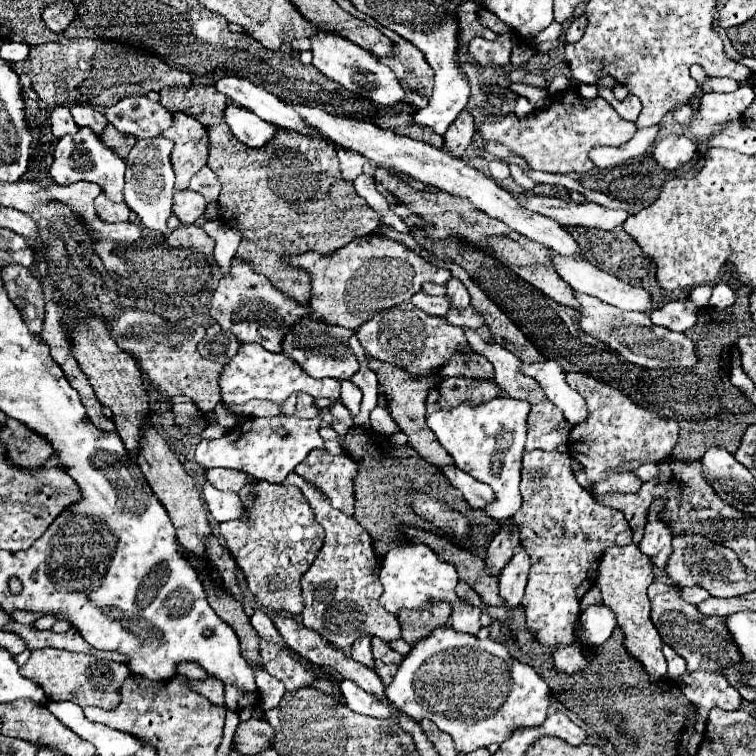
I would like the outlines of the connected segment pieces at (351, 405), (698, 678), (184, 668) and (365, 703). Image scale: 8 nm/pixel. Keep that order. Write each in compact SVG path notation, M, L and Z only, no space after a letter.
M342 380L340 382L340 400L342 404L352 412L358 414L360 410L360 400L362 400L362 392L358 386L354 386L350 380Z
M692 672L680 676L680 682L682 682L682 692L696 706L698 720L694 728L698 734L706 730L706 718L714 706L722 710L738 710L742 706L740 692L722 674Z
M182 662L178 664L176 674L182 674L190 680L204 680L209 678L206 671L195 662Z
M342 680L340 684L346 706L352 708L358 714L366 714L372 718L390 718L390 710L386 706L382 706L380 702L376 702L374 696L368 696L366 692L356 692L354 684L348 680Z

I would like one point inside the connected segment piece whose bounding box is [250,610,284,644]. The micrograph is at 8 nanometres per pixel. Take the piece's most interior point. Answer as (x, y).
(262, 624)

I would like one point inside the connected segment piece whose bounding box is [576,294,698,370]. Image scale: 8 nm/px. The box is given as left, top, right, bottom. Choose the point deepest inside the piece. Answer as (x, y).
(631, 334)

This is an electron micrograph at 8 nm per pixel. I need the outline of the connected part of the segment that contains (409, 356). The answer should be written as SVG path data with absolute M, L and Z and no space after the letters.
M410 302L378 312L358 328L356 336L370 356L406 368L412 374L428 374L432 368L444 366L454 352L470 350L462 328L452 326L446 318L420 312L420 308L414 308Z

